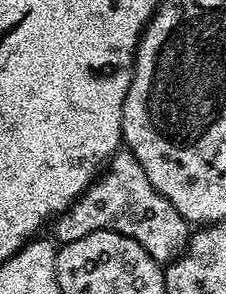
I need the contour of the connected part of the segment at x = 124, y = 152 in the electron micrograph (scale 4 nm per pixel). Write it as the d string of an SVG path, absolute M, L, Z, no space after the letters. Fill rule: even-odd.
M121 148L108 159L106 168L101 169L96 181L89 184L87 190L51 223L55 241L63 244L82 240L82 236L90 236L90 232L109 230L122 236L130 236L130 240L138 240L150 256L161 264L167 264L180 257L188 249L190 224L180 215L178 208L166 200L146 180L146 172L142 172L142 164L127 148Z

